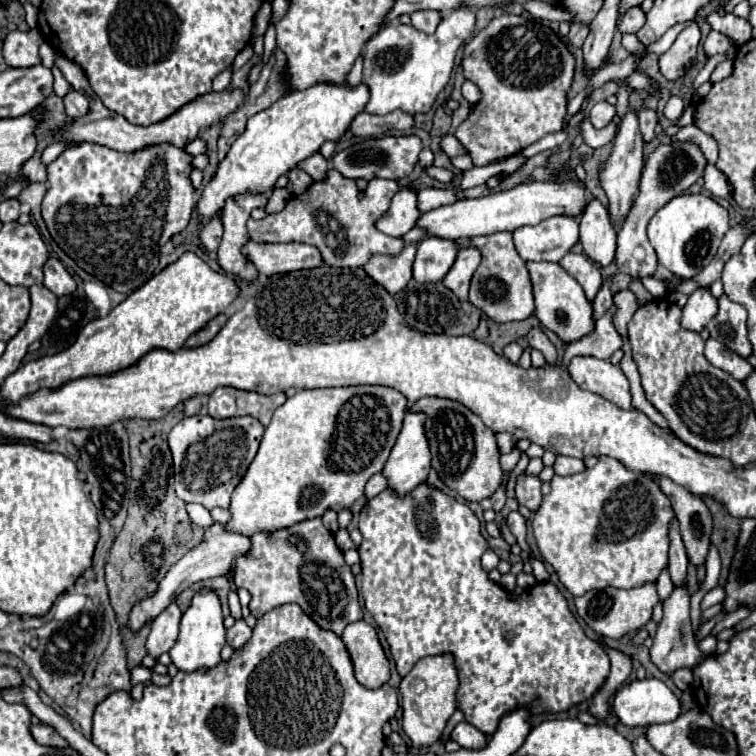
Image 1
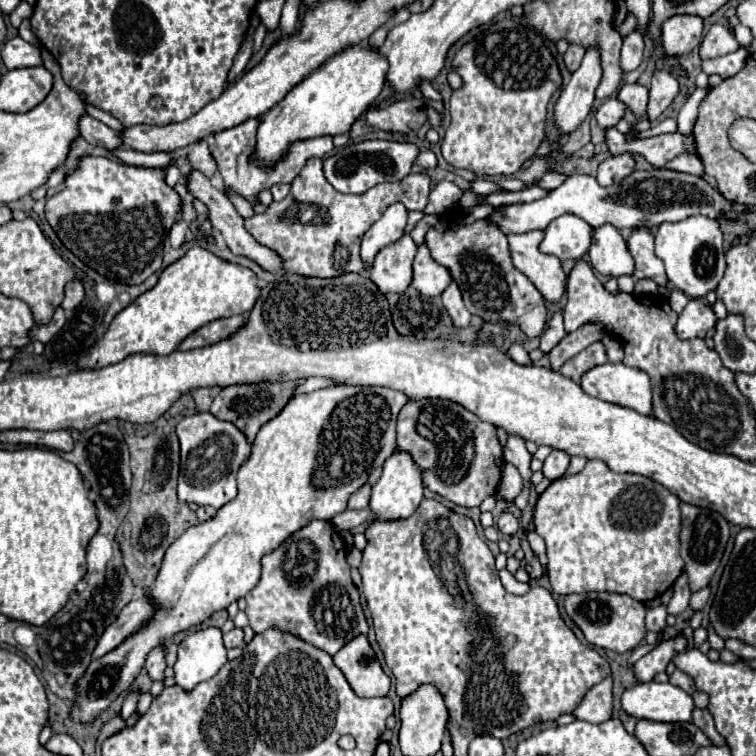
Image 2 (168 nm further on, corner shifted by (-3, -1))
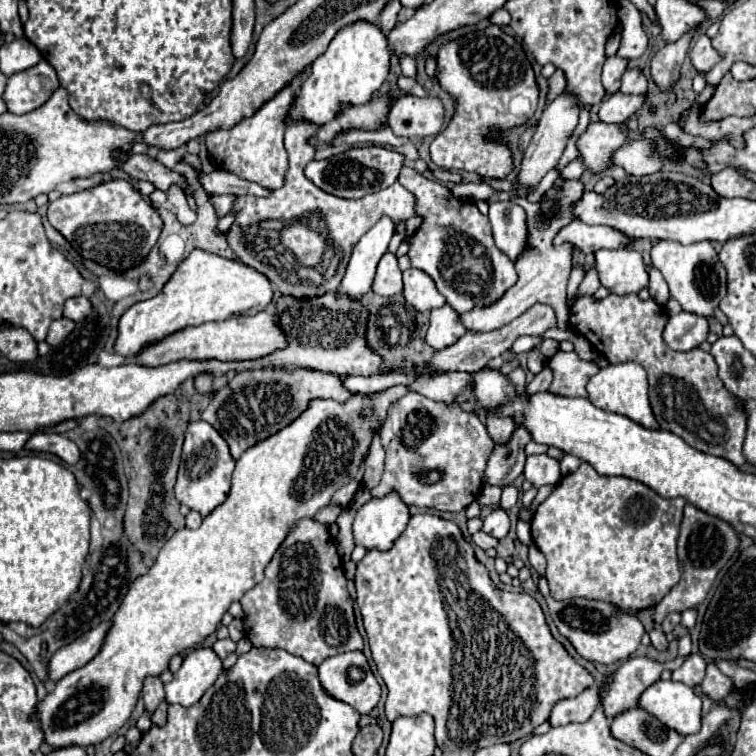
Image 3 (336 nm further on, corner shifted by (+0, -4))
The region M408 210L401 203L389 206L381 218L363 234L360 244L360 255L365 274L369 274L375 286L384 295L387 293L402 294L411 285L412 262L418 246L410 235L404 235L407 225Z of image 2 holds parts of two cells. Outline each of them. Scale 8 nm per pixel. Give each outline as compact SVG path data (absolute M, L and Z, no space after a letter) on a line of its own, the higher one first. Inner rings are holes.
M401 203L389 206L381 218L363 234L360 244L360 255L365 274L370 273L377 254L402 238L407 225L408 210Z
M403 235L380 250L370 268L369 277L382 294L402 294L411 285L412 262L417 250L418 246L410 235Z

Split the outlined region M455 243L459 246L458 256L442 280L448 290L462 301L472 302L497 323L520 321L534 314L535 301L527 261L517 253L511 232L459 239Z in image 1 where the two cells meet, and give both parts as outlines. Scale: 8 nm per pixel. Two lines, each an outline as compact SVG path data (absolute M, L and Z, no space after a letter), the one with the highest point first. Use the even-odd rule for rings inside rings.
M497 232L492 235L459 239L459 248L476 246L481 252L481 262L470 282L469 302L484 311L489 319L497 323L520 321L534 314L533 286L529 279L527 261L517 253L511 232Z
M478 247L459 248L455 263L445 275L442 284L462 301L469 300L470 282L480 262L481 252Z

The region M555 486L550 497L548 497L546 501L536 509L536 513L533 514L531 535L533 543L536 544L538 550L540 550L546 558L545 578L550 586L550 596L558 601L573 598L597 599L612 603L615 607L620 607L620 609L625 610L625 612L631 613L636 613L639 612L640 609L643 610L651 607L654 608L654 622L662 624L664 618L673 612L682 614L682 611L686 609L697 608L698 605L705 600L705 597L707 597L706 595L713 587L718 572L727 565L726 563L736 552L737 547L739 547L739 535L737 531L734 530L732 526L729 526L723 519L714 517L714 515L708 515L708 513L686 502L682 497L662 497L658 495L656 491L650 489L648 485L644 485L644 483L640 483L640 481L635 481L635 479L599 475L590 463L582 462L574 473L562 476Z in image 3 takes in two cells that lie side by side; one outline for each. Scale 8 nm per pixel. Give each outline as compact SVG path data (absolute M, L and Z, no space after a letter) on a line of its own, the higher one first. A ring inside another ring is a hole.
M582 462L574 473L562 476L555 486L550 497L536 509L531 522L532 541L546 558L545 578L550 586L550 596L558 601L573 598L607 601L615 605L615 607L620 607L625 612L631 613L636 613L640 609L648 609L649 607L655 608L655 605L660 603L662 598L681 579L679 559L677 556L677 542L679 539L680 524L683 519L683 510L687 503L686 500L682 499L682 497L662 497L656 491L650 489L648 485L644 485L640 481L635 481L635 479L629 479L629 477L599 475L594 467L586 462Z
M686 503L677 542L681 579L662 598L660 603L655 605L654 622L662 624L667 615L673 612L682 614L682 611L686 609L697 608L705 600L713 587L718 572L727 565L726 563L739 547L738 536L737 531L723 519L708 515L691 503Z

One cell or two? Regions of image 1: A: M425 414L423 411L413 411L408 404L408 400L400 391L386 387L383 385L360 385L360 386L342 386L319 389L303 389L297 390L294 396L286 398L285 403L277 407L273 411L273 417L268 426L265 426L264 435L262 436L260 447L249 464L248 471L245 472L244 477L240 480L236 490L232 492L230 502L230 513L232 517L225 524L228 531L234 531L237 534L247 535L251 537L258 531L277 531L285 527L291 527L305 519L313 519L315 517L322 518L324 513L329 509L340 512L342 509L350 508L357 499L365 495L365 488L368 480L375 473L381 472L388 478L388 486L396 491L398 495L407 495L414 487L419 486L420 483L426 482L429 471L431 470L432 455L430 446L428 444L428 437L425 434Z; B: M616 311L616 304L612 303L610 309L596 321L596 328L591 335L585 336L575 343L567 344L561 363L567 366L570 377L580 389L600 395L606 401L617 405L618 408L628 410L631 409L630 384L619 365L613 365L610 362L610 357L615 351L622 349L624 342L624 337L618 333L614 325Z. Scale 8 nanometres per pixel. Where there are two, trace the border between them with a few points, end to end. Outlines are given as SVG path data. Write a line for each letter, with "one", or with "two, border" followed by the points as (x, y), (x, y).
A: two, border (409, 406), (404, 411), (399, 433), (383, 464), (381, 472)
B: two, border (609, 360), (590, 355), (576, 355), (567, 365)

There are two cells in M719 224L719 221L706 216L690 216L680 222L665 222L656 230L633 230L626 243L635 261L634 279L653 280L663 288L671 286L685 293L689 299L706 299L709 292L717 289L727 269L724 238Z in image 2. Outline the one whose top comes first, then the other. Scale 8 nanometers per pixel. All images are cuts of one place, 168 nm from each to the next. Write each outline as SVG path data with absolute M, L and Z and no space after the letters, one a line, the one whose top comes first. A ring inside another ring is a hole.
M690 216L680 222L665 222L653 230L654 254L663 262L671 288L682 291L689 299L706 299L709 292L717 289L727 269L719 224L706 216Z
M637 228L632 231L626 241L629 252L635 261L634 279L646 278L653 280L657 286L669 287L666 270L660 258L654 254L654 233L647 228Z

